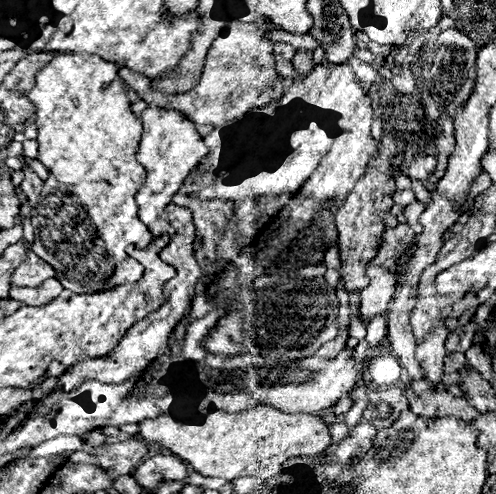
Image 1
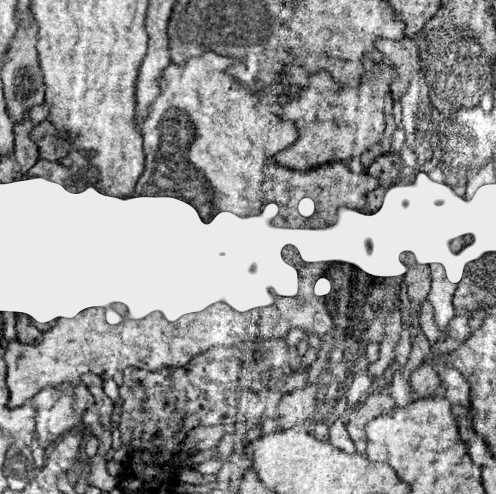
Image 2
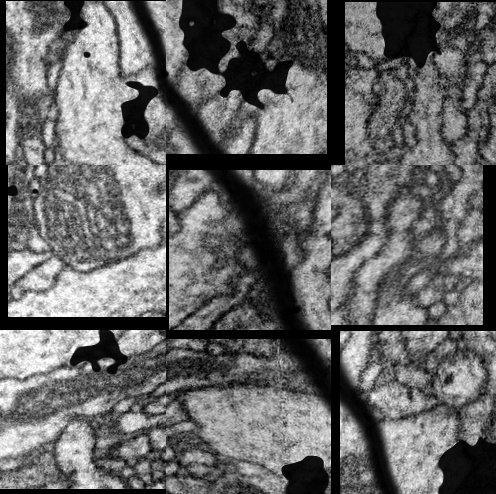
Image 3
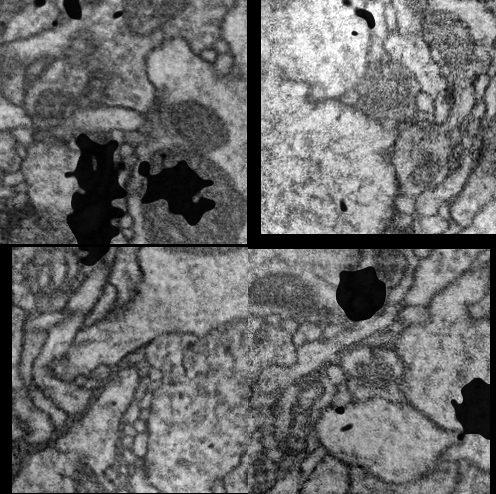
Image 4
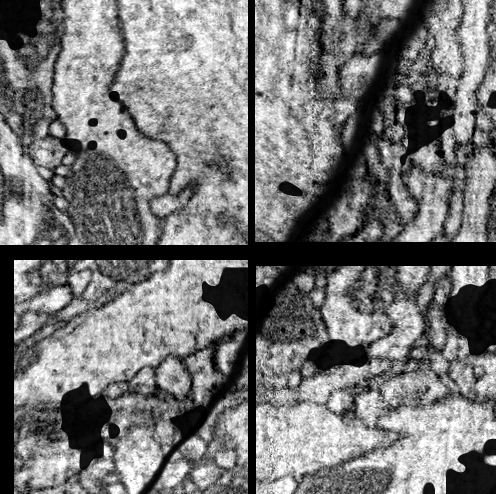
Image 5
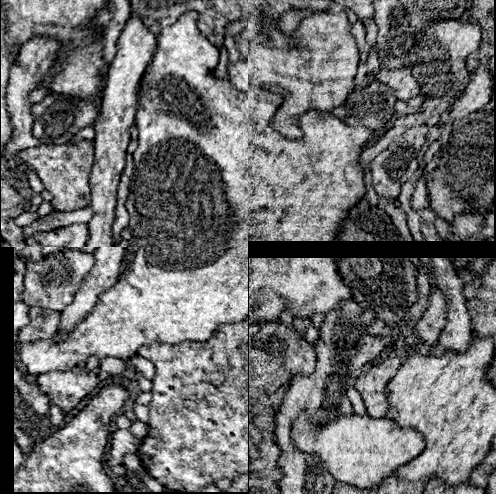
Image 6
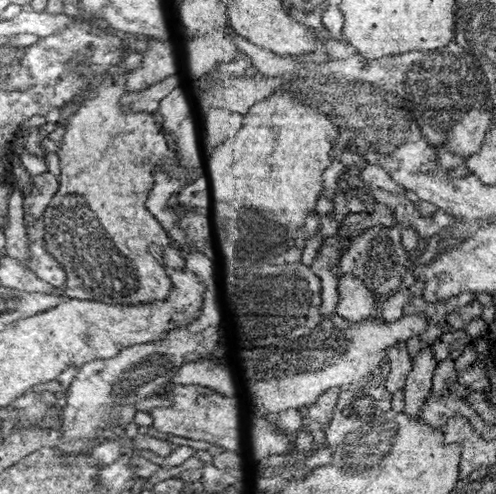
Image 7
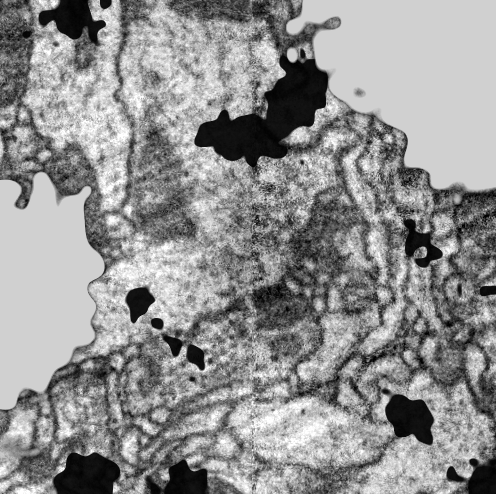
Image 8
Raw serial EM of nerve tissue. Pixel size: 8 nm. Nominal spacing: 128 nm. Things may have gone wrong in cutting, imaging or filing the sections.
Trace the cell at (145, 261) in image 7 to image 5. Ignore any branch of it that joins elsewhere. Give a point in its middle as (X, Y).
(117, 175)

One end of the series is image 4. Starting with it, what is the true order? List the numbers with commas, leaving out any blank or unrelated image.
4, 6, 2, 8, 5, 3, 1, 7

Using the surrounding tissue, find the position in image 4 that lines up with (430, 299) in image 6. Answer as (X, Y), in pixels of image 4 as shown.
(415, 286)

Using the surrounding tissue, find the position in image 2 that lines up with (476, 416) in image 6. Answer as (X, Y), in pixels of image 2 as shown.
(477, 461)

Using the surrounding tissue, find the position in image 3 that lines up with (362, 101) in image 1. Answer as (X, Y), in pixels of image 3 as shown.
(351, 119)

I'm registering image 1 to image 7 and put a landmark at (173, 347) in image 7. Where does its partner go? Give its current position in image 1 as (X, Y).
(148, 351)

